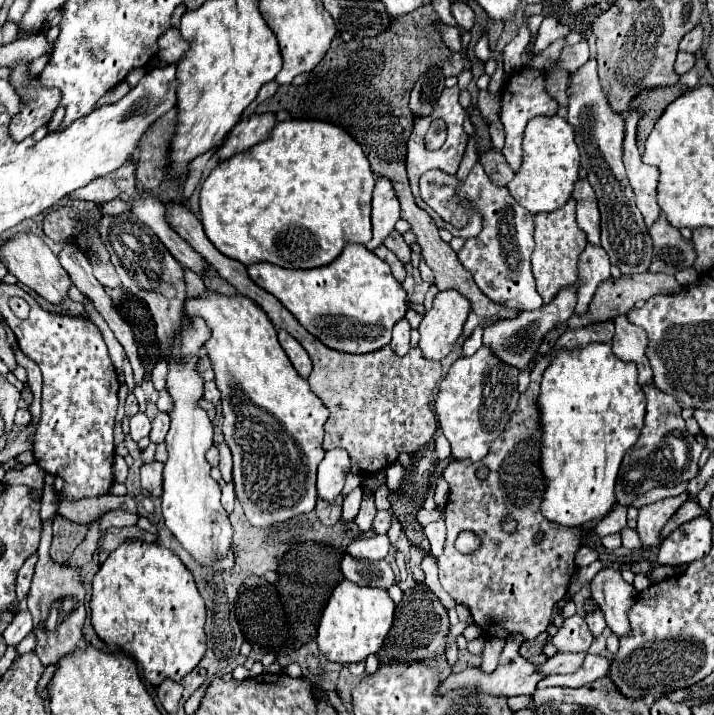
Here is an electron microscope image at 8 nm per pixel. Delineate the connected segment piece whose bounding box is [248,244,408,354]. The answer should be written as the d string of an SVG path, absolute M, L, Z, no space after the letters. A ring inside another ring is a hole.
M346 244L342 254L334 262L320 268L298 272L298 270L282 270L268 262L260 262L248 266L248 276L250 280L254 280L254 284L266 288L266 292L276 296L282 302L282 306L288 308L288 312L292 312L292 316L322 344L346 354L368 354L390 344L394 324L402 320L408 310L406 292L400 286L400 282L392 276L390 266L360 244Z

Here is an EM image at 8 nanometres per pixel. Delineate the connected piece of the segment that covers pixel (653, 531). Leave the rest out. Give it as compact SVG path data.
M680 494L676 498L664 498L654 504L642 506L638 510L638 526L636 532L640 536L640 544L644 548L654 548L660 544L660 532L664 524L672 518L672 514L688 500L686 494Z

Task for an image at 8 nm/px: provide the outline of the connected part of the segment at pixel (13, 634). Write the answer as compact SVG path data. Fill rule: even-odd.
M30 610L26 612L16 612L14 620L8 624L8 628L4 630L2 638L6 644L18 644L20 640L24 640L28 634L32 632L32 616Z

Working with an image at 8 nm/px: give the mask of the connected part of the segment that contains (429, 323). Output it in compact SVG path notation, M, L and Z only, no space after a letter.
M438 292L432 310L424 314L418 328L418 348L422 350L422 356L426 356L426 360L446 358L460 338L468 314L470 302L460 292Z

